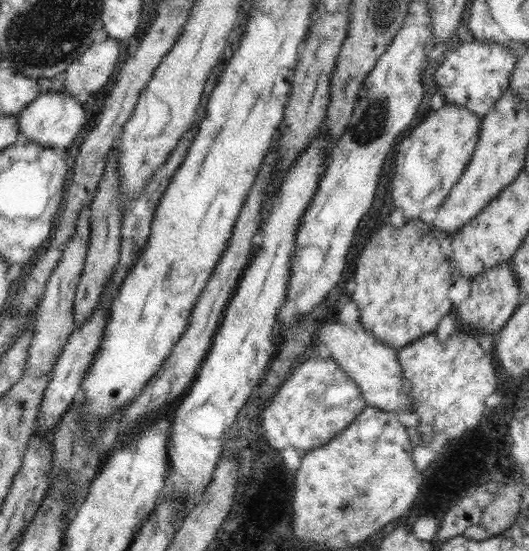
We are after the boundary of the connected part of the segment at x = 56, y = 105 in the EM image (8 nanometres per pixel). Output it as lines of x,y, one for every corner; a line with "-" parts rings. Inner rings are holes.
63,92
39,94
17,116
21,139
51,149
69,147
86,121
85,110
79,101

